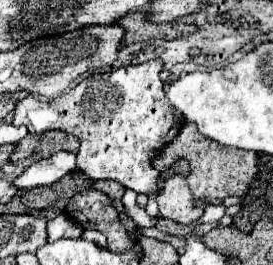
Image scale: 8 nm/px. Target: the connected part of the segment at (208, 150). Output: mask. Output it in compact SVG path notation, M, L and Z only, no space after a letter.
M185 123L185 127L179 131L179 135L161 151L161 157L157 157L153 161L153 165L157 167L157 171L167 171L179 159L189 161L191 171L187 177L187 185L193 191L193 195L207 197L209 203L213 203L213 205L221 203L225 197L231 197L231 195L243 197L247 193L249 185L257 177L257 155L253 151L219 145L217 141L203 137L197 131L197 125L193 125L193 123Z

